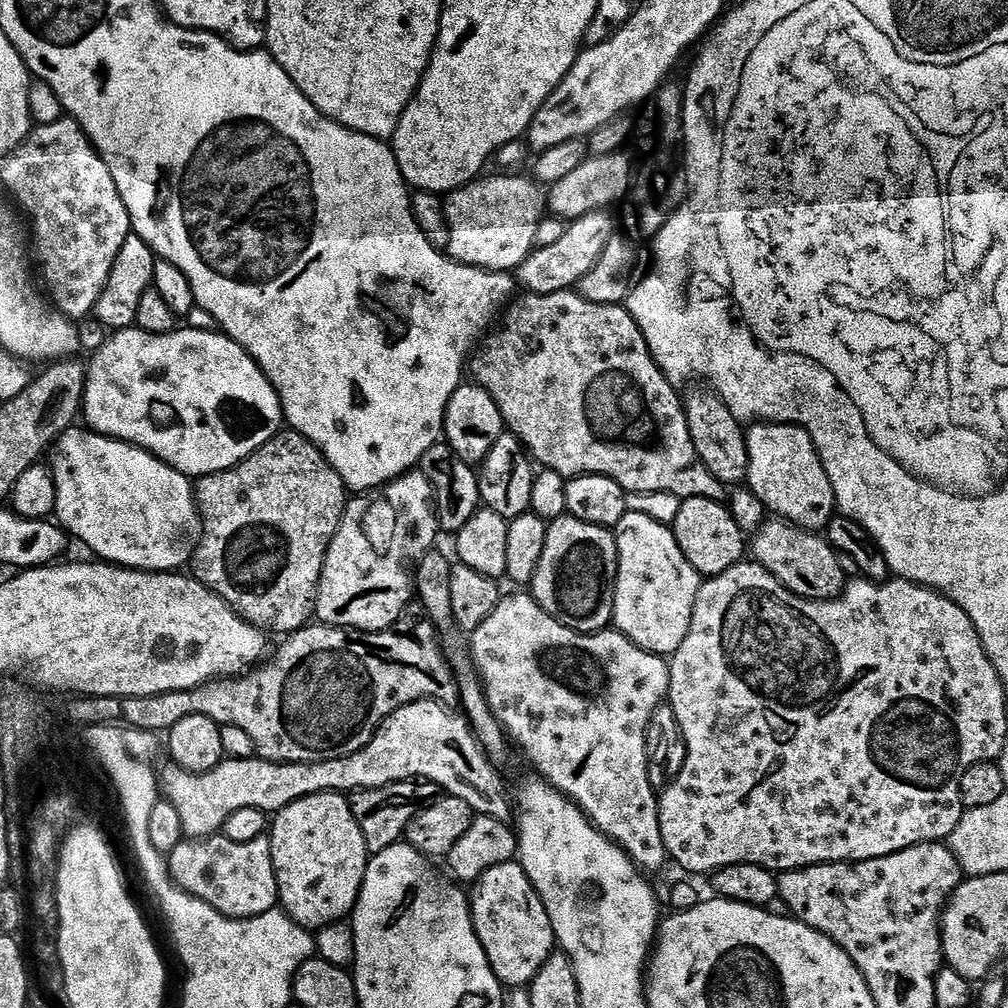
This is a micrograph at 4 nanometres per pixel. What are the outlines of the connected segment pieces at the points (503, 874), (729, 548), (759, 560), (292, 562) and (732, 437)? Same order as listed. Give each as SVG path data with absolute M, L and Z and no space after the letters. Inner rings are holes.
M513 862L486 870L486 874L471 885L470 907L478 942L482 942L482 950L486 950L486 958L501 985L509 989L531 985L557 943L554 926L550 926L550 914L546 914L546 906L542 906L542 898L538 898L522 866Z
M708 498L681 500L677 517L670 525L686 562L704 578L721 576L746 556L746 538L738 530L738 522L734 522L731 511L720 503L719 499Z
M768 522L751 541L750 552L756 555L753 556L755 563L767 568L769 574L795 596L807 600L836 600L844 595L846 579L837 565L837 551L823 535L806 532L787 522ZM795 560L800 564L792 564Z
M282 430L274 438L270 438L270 442L266 442L258 450L254 450L254 454L250 454L234 467L228 468L224 472L215 472L209 476L199 477L194 484L194 495L196 509L200 515L199 527L202 531L199 533L200 545L196 548L196 553L192 555L190 565L192 579L197 580L200 584L205 584L211 592L217 592L245 623L254 626L259 632L291 634L297 632L299 628L305 627L313 619L316 610L316 591L320 588L324 559L328 553L330 542L344 518L346 507L344 483L340 475L326 462L323 454L316 449L315 444L311 444L300 432Z
M711 390L696 392L683 401L684 413L690 426L690 438L698 458L721 485L740 486L748 479L748 437L741 421L732 417L720 397Z

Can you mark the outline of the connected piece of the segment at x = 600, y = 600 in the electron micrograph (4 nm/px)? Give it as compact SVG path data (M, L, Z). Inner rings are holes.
M566 514L548 524L546 550L542 550L542 562L538 562L538 570L530 585L530 594L542 606L542 610L562 622L562 626L575 632L603 632L614 620L617 570L615 535L609 529L599 528Z

